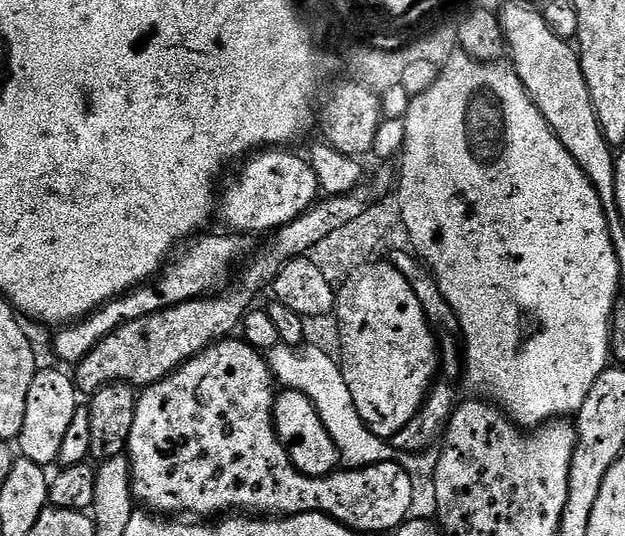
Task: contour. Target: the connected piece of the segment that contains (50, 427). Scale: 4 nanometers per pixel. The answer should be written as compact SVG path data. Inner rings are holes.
M41 368L34 375L34 383L30 383L30 395L26 399L26 423L22 423L22 431L18 438L18 449L22 457L32 461L41 467L48 467L51 461L55 462L62 451L62 439L66 439L66 431L70 428L70 419L74 419L78 408L78 390L75 380L71 376L68 377L60 369L44 369Z

